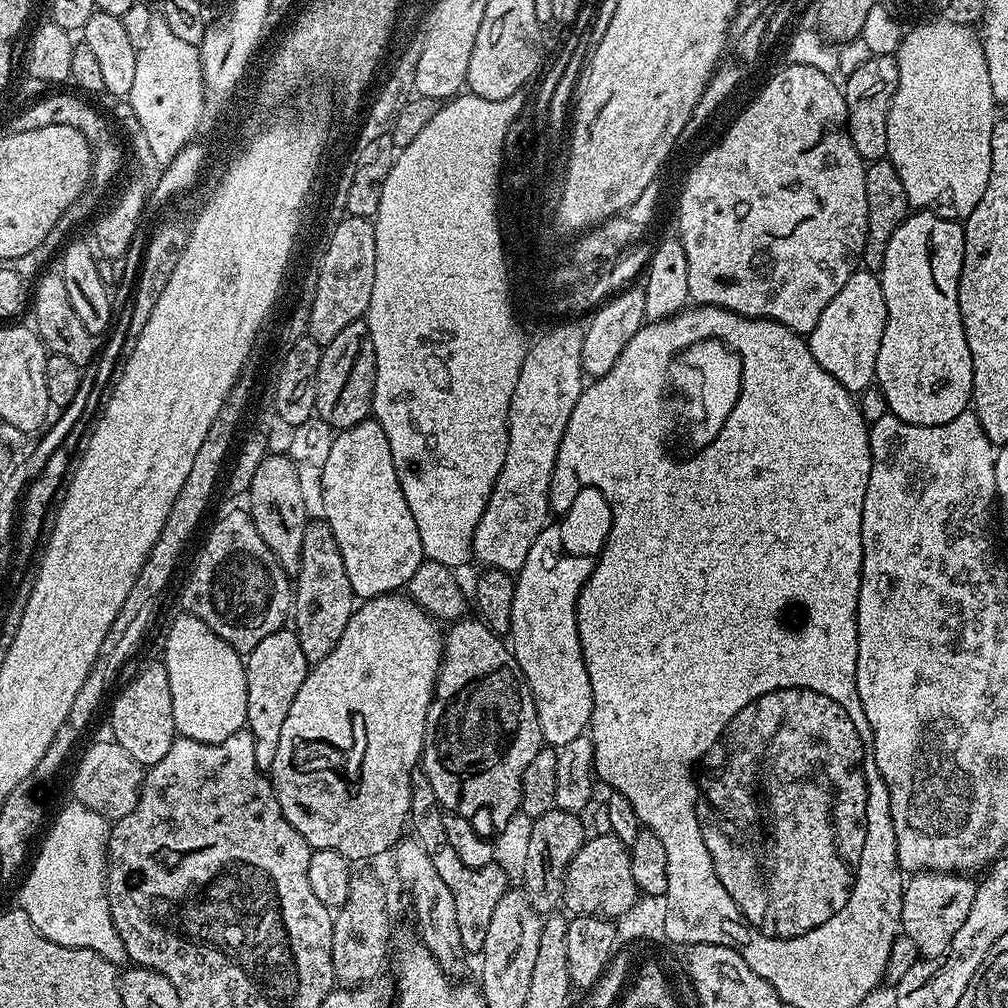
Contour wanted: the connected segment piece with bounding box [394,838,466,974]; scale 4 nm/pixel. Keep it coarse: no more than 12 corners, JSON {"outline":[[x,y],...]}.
{"outline":[[414,838],[394,849],[419,939],[444,972],[466,953],[454,894]]}

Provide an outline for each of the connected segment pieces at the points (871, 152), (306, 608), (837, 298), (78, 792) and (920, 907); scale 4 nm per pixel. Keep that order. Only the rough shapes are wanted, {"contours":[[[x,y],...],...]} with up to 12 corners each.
{"contours":[[[869,55],[842,84],[848,133],[885,159],[898,86],[895,55]],[[327,520],[302,534],[294,631],[309,665],[338,646],[353,611]],[[858,268],[808,346],[858,394],[875,379],[885,324],[879,277]],[[111,738],[76,764],[79,803],[115,822],[140,797],[145,769]],[[917,872],[902,894],[903,935],[921,957],[948,951],[977,881]]]}

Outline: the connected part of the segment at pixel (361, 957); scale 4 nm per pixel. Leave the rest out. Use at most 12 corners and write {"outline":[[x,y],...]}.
{"outline":[[353,875],[332,917],[337,981],[375,981],[392,916],[376,880]]}

